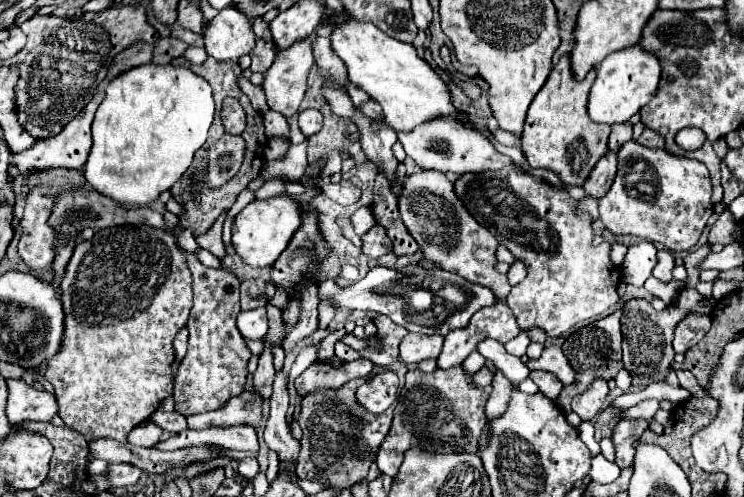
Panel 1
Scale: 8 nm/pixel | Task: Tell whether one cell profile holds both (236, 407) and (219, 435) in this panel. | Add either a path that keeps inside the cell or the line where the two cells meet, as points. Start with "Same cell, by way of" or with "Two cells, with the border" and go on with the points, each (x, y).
Two cells, with the border (187, 429), (202, 430), (212, 428), (213, 426), (234, 426), (235, 424), (251, 425), (254, 426), (256, 429)

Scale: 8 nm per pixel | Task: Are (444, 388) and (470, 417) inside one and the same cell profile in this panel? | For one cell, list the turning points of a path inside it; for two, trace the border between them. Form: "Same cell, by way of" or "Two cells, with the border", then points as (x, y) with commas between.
Same cell, by way of (462, 399)

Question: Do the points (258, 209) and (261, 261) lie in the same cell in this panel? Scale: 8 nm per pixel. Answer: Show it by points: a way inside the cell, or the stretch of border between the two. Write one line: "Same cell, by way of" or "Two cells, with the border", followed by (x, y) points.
Same cell, by way of (260, 235)

